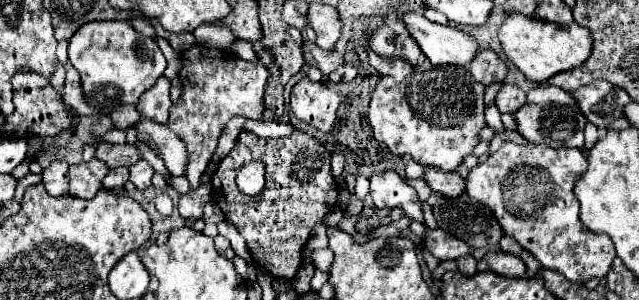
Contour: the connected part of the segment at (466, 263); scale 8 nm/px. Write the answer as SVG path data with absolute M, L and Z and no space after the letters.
M467 255L467 257L461 257L461 259L455 259L455 261L457 261L457 267L459 267L459 271L461 271L463 275L475 275L475 273L477 273L477 269L475 269L477 261L473 259L473 255Z

